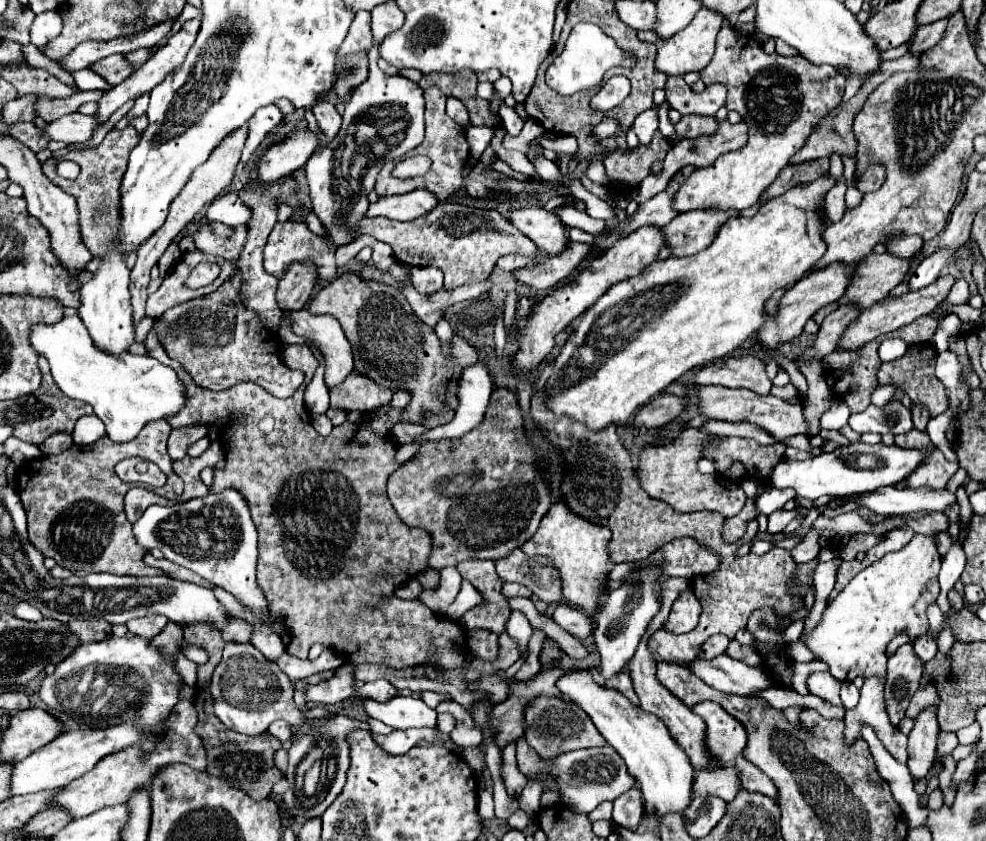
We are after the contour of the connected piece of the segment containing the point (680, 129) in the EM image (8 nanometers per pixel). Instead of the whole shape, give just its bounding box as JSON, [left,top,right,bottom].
[675,115,715,137]

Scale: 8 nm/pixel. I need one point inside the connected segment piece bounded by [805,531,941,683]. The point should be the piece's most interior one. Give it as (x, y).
(892, 596)

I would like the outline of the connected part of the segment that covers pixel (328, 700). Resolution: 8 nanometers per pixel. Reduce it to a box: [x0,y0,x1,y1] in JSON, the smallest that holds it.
[305,667,359,707]

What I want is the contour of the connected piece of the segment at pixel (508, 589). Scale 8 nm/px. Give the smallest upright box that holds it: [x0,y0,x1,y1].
[503,583,531,597]

